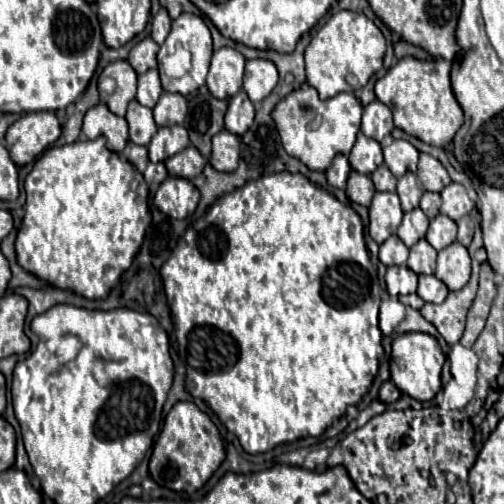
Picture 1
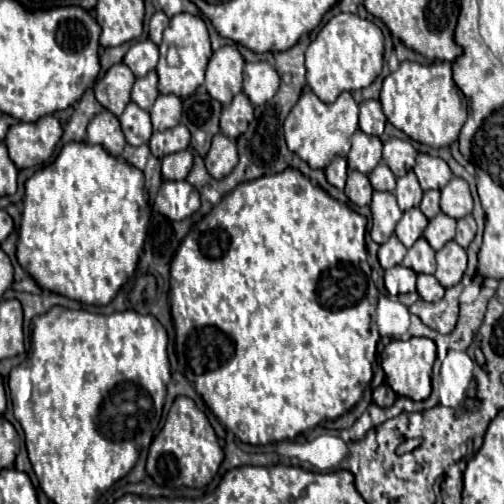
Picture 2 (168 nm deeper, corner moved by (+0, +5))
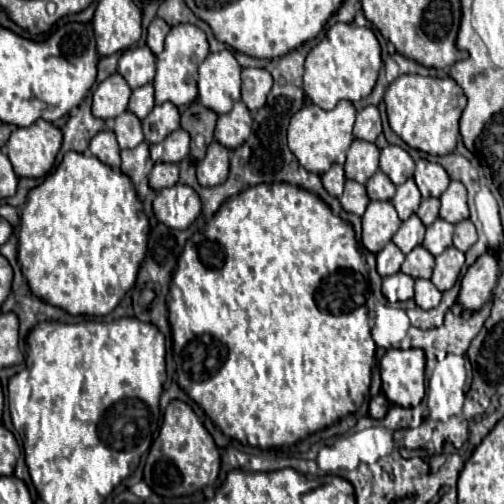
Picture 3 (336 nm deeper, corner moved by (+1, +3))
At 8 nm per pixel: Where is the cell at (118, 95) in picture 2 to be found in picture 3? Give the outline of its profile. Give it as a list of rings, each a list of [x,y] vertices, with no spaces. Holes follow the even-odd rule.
[[[112,74],[106,78],[92,96],[92,112],[96,118],[102,120],[112,120],[118,114],[122,114],[128,108],[130,100],[130,86],[124,80],[122,74]]]

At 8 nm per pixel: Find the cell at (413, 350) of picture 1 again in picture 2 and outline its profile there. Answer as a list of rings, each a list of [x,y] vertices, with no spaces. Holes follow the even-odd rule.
[[[411,338],[407,342],[393,340],[385,346],[381,354],[381,366],[385,370],[387,384],[391,384],[393,392],[415,402],[425,400],[431,394],[431,368],[435,362],[435,342],[429,338]]]

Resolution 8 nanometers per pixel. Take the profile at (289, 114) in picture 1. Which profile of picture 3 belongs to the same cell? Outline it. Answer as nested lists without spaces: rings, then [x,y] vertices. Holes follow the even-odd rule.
[[[342,100],[334,110],[322,110],[320,106],[306,102],[300,112],[296,112],[288,124],[288,148],[298,158],[298,162],[308,170],[322,174],[334,162],[344,164],[346,152],[354,140],[352,126],[356,118],[356,108],[352,102]]]

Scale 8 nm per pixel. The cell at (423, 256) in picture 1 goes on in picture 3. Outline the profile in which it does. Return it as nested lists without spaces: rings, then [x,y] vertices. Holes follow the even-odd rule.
[[[416,246],[410,254],[406,254],[406,262],[402,264],[402,272],[412,278],[430,278],[432,268],[434,268],[434,256],[422,246]]]

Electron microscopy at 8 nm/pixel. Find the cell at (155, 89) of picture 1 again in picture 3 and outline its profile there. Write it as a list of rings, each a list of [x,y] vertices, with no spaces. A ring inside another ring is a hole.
[[[144,84],[136,90],[132,90],[132,96],[130,96],[130,104],[128,104],[128,110],[138,114],[138,118],[146,118],[146,114],[154,108],[154,86],[152,84]]]

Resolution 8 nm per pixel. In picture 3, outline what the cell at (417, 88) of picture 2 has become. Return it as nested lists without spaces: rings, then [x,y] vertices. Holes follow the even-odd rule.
[[[402,74],[398,76],[384,94],[386,114],[390,128],[414,150],[422,150],[430,156],[444,156],[456,148],[458,142],[458,122],[466,106],[466,96],[462,88],[450,76],[420,76]]]

